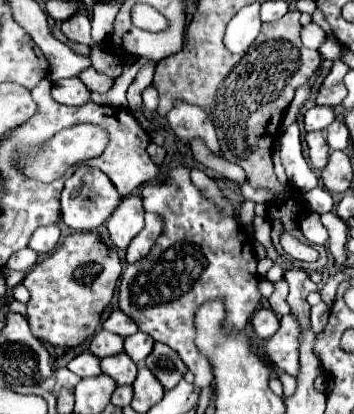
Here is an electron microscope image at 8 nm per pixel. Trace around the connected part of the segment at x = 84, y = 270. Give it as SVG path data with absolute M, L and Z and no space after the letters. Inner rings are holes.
M94 232L70 234L64 244L60 244L52 256L38 262L22 282L32 296L26 304L32 334L52 346L80 346L92 338L96 326L100 324L102 310L114 296L120 272L122 266L118 254Z

